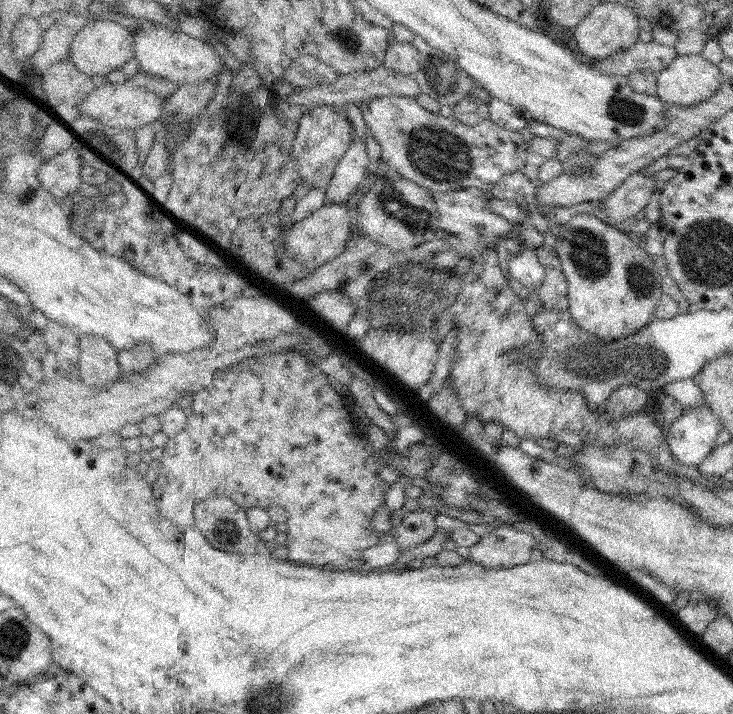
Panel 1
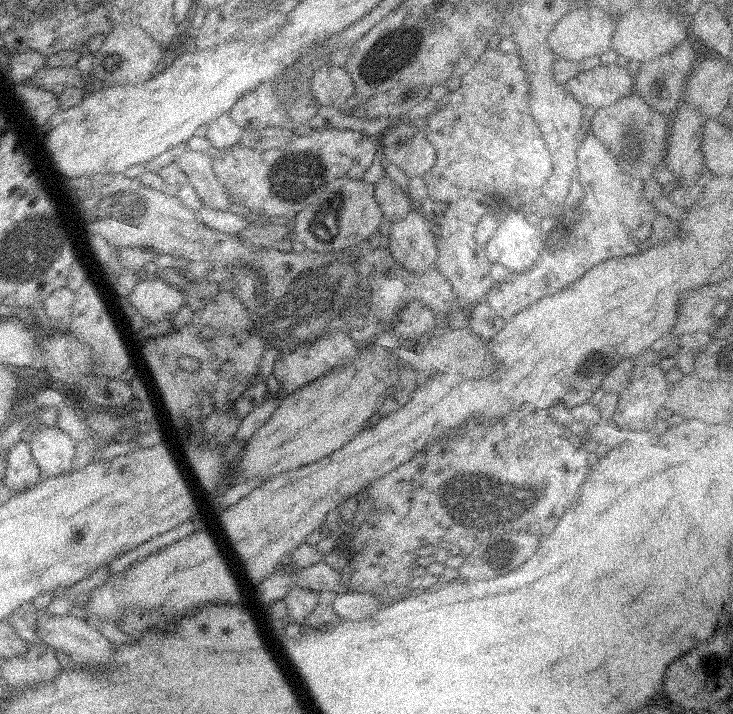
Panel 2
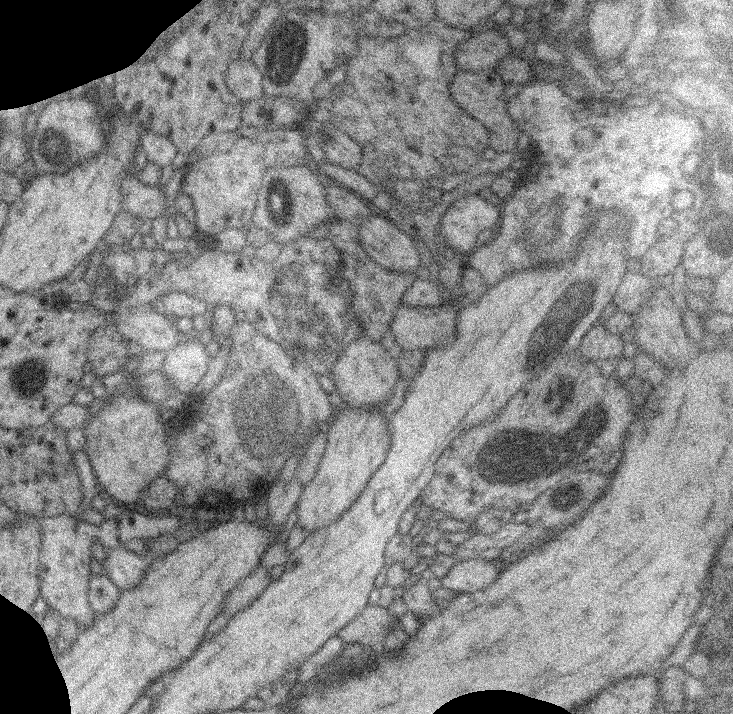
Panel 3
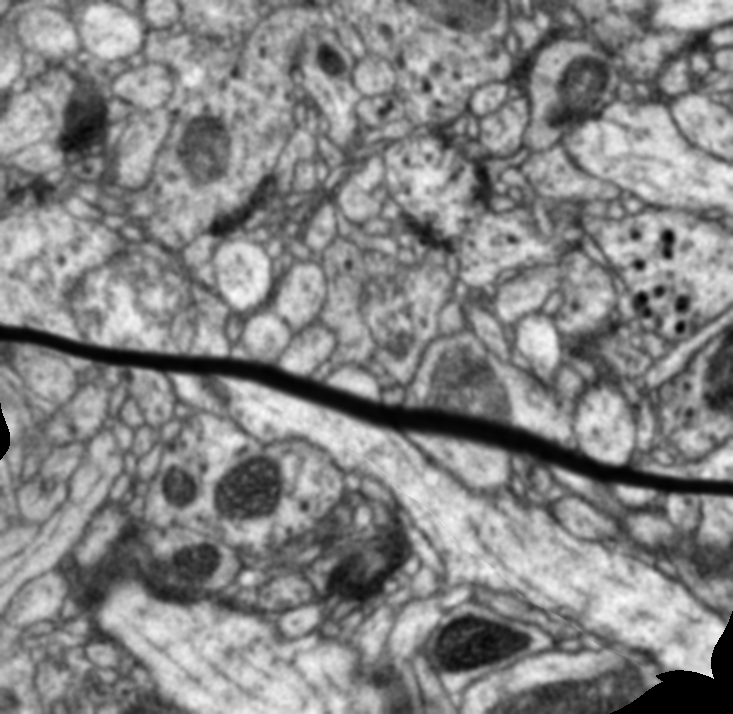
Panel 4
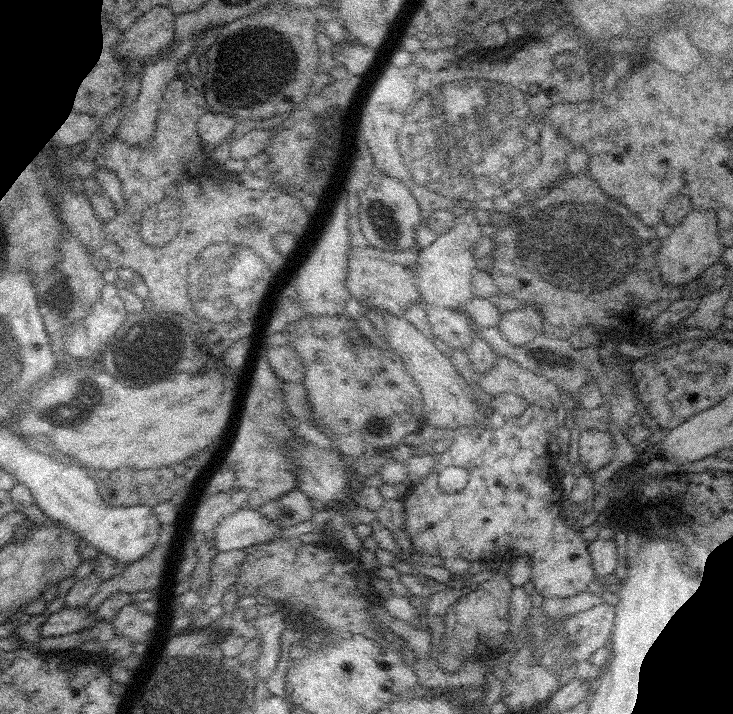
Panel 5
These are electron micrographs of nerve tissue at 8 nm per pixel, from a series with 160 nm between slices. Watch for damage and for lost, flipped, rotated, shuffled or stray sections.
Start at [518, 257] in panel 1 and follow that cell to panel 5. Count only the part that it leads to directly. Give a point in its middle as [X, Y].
[243, 530]

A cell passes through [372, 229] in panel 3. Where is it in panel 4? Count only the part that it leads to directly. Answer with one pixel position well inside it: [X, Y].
[305, 293]

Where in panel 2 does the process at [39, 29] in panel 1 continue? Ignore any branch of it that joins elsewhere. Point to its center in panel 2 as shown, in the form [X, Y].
[707, 25]

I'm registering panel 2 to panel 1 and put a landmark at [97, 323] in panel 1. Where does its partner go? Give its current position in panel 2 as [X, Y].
[631, 323]

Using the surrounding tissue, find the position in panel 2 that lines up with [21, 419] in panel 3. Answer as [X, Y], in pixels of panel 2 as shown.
[11, 296]

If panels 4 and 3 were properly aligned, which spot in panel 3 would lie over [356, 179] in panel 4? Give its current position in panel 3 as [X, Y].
[301, 176]

